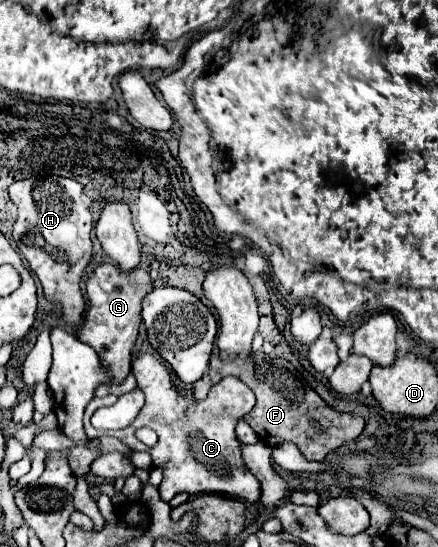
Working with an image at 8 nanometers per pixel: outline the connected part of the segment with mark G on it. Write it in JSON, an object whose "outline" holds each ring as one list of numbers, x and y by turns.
{"outline":[[101,264,87,278,87,310,77,338,95,348,101,362,111,370,115,384,121,384,131,372,131,350,135,346,141,324,141,300,151,288,153,280,143,268,121,272,113,264]]}

